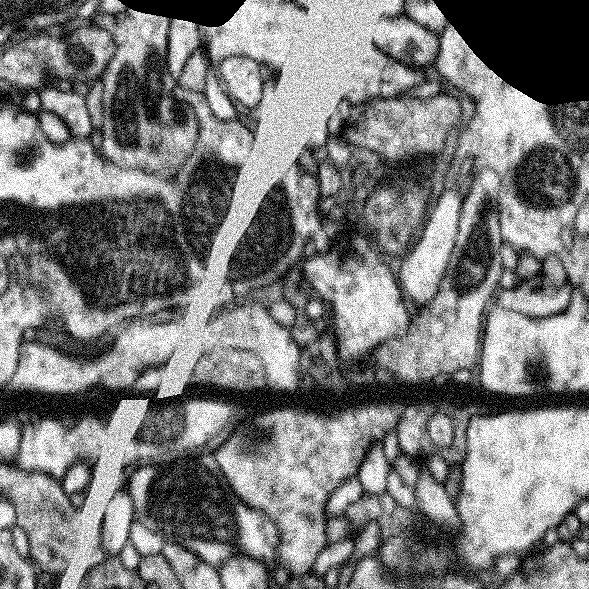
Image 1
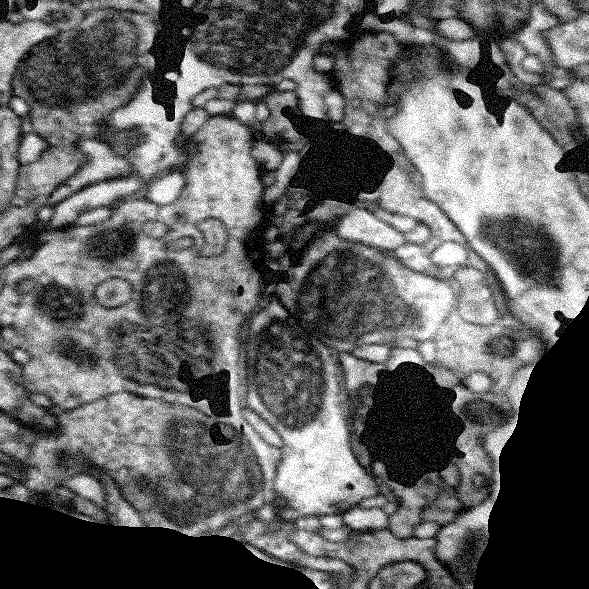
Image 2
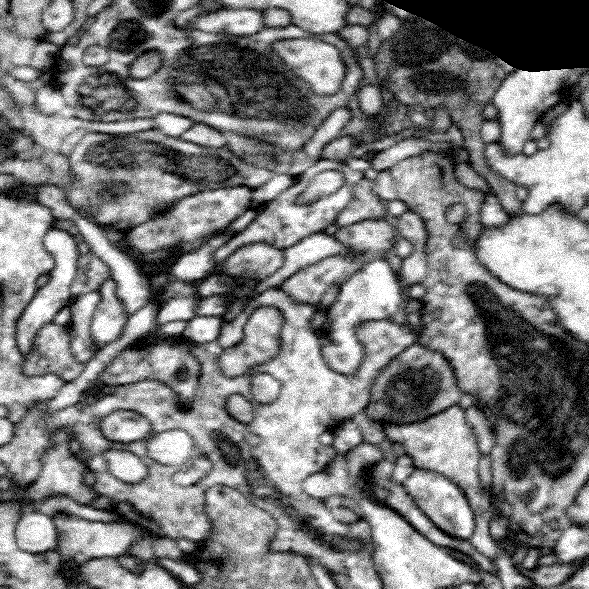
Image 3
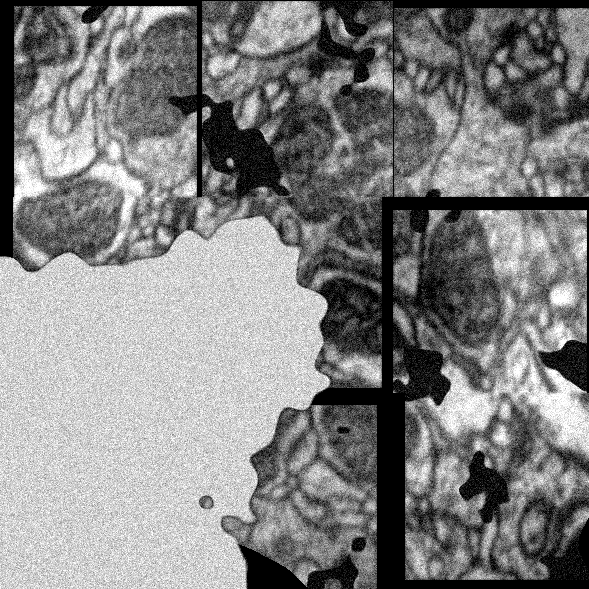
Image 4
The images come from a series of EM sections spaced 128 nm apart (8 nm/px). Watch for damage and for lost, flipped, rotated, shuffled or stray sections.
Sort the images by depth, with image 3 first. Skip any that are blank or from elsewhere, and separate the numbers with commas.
3, 2, 4, 1

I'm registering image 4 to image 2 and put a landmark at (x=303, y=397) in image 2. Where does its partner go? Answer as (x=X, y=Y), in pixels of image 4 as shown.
(x=376, y=342)

